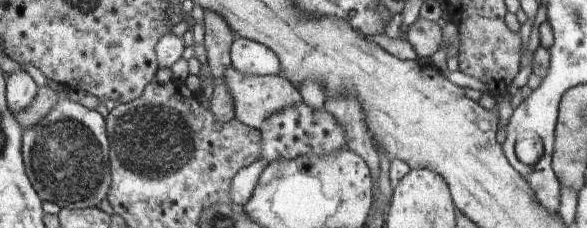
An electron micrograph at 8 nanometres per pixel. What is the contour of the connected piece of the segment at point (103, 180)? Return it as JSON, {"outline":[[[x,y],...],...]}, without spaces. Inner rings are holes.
{"outline":[[[20,63],[21,70],[29,73],[38,87],[46,86],[59,93],[58,105],[35,127],[26,129],[23,138],[23,159],[26,173],[43,201],[57,203],[61,208],[91,208],[99,205],[111,189],[113,172],[110,170],[110,141],[105,131],[105,119],[87,107],[69,99],[68,92],[47,81],[40,69]]]}

